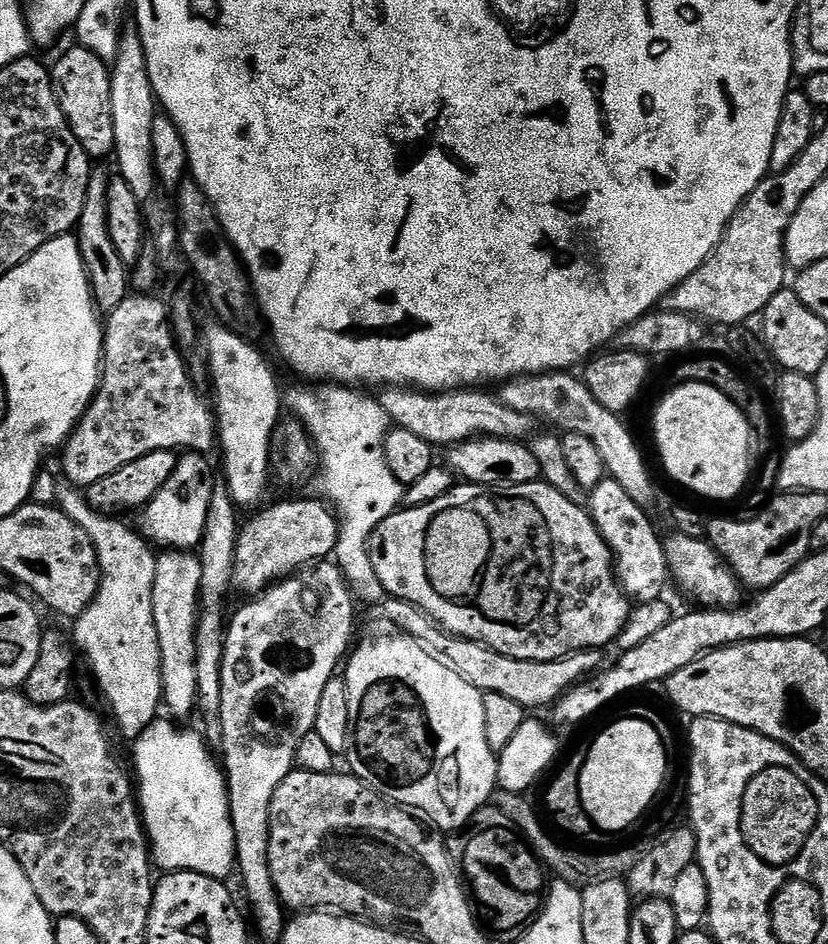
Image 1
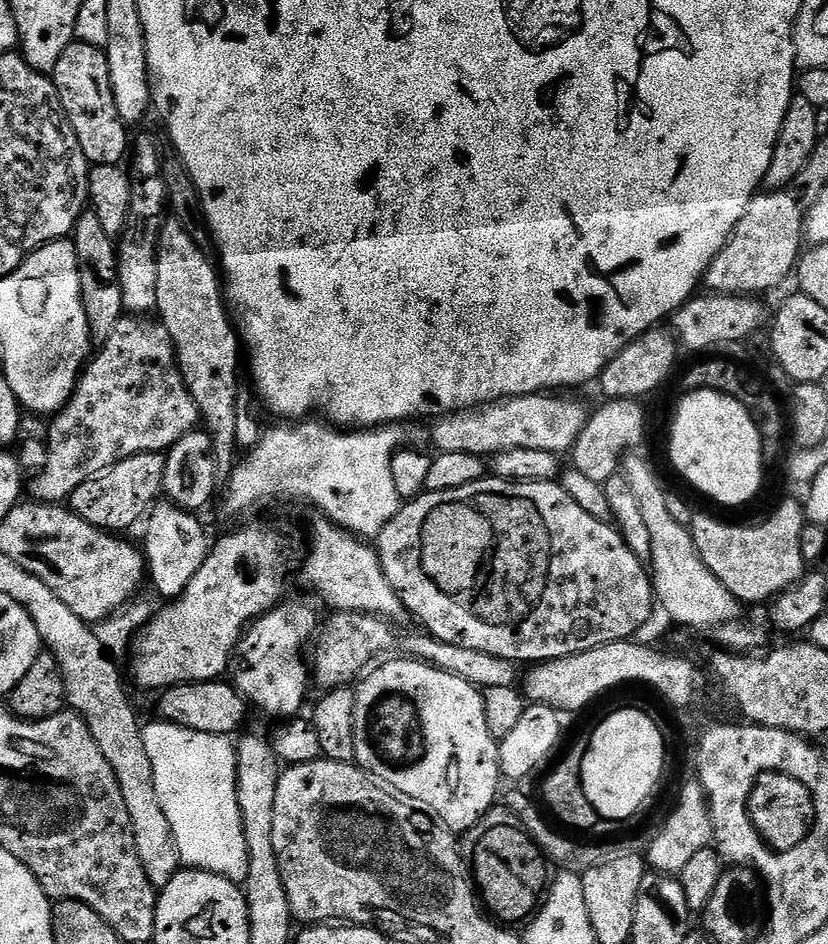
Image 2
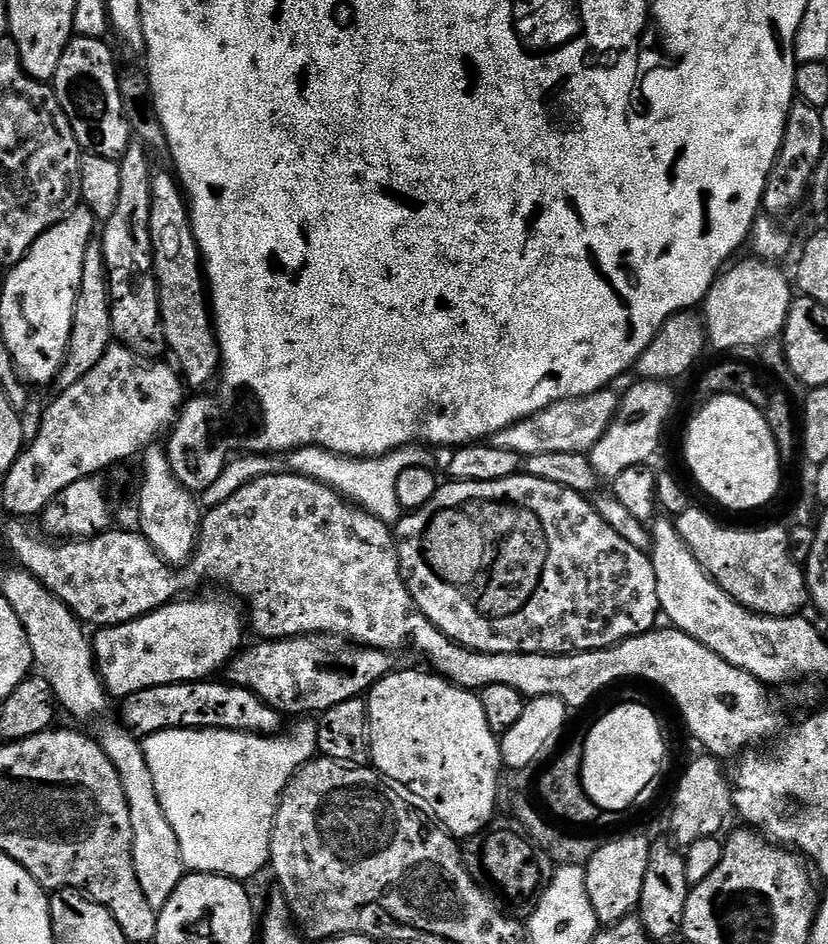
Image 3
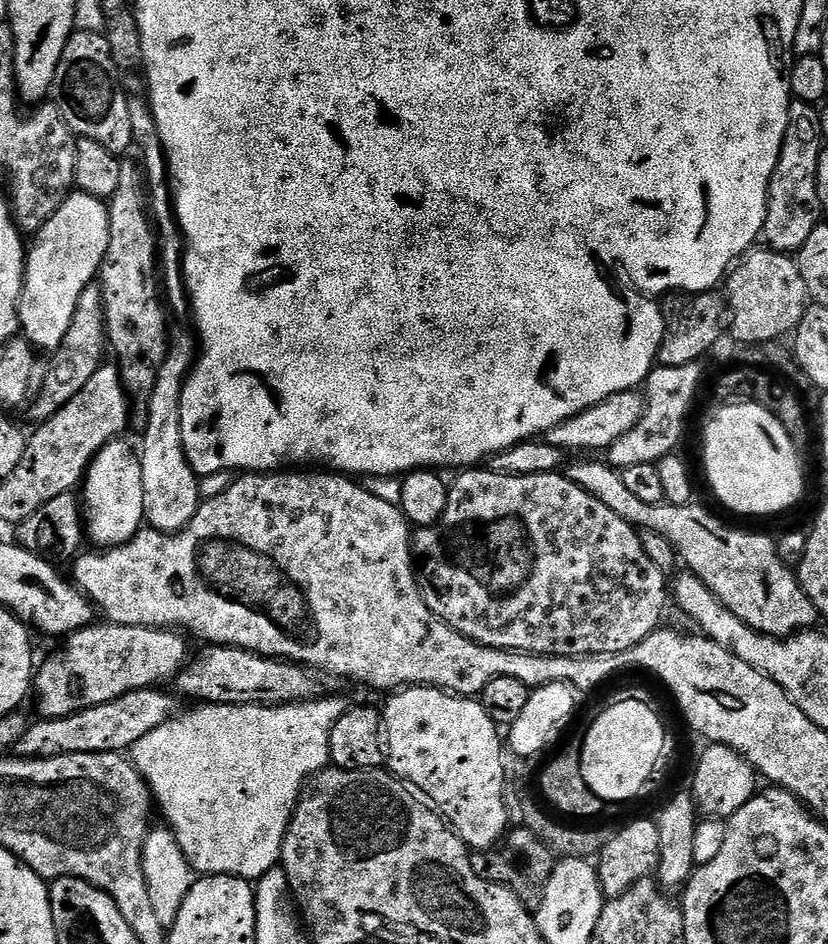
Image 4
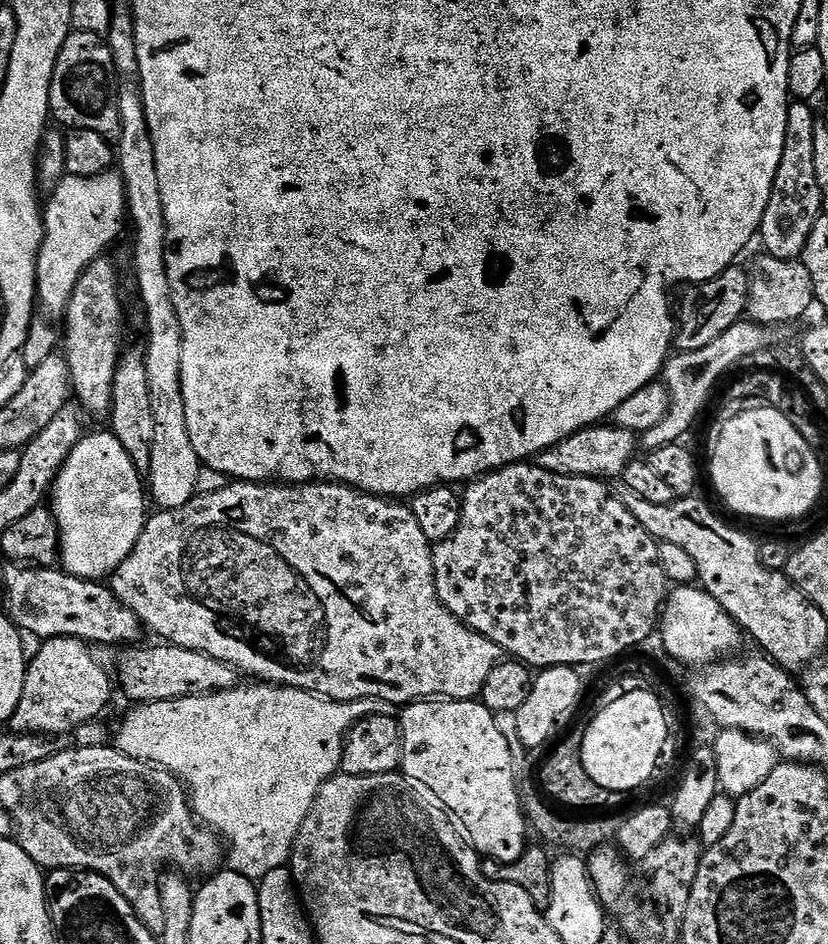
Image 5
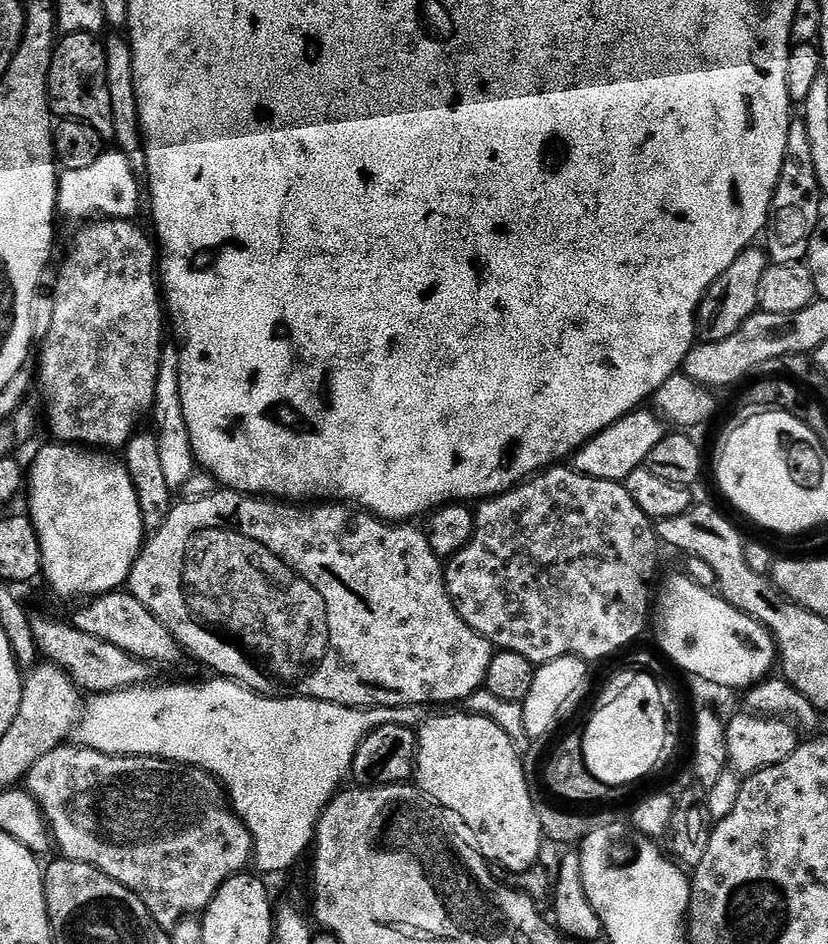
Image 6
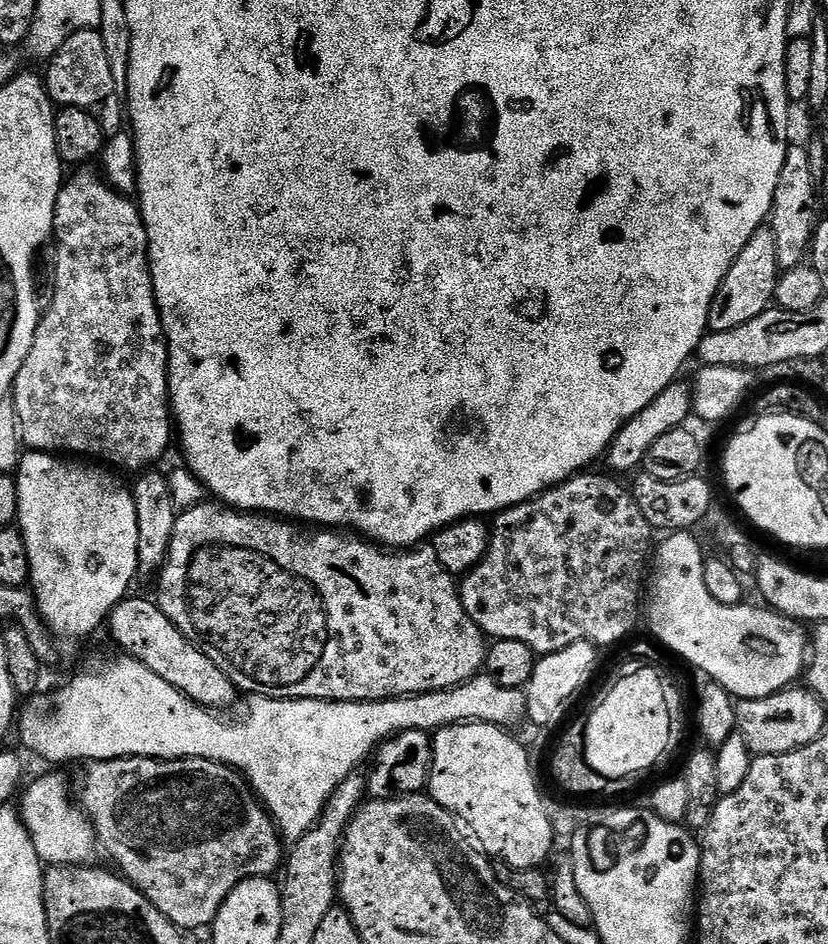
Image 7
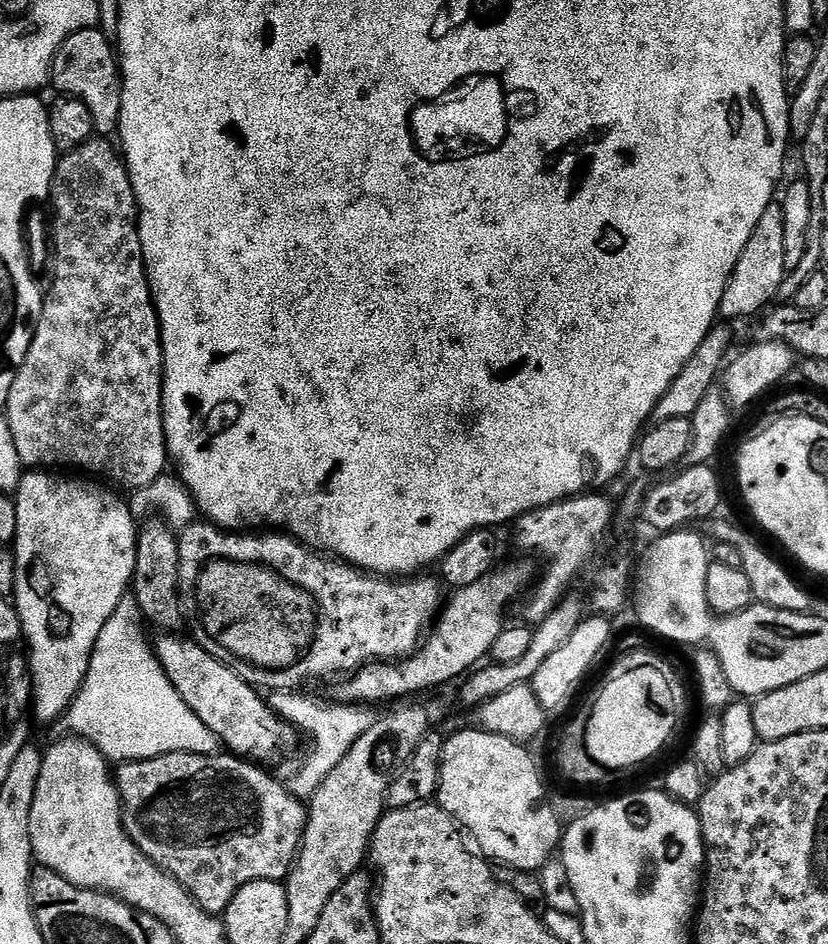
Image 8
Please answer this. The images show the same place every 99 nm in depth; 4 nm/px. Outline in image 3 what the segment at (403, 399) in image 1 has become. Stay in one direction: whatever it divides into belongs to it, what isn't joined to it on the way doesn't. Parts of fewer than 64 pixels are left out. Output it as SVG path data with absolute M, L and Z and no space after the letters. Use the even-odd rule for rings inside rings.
M606 387L601 392L589 396L554 402L546 406L546 410L525 420L519 420L514 426L502 430L497 436L491 437L490 442L502 450L514 450L514 454L521 458L534 454L591 453L595 444L606 434L610 422L614 422L620 409L621 393L612 391L616 390Z

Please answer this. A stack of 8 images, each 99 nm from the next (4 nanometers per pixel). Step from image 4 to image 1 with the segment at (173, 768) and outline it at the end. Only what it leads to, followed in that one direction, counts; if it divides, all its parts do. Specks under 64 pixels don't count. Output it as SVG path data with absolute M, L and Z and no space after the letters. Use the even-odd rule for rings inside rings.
M157 718L152 724L146 726L146 730L142 730L141 736L138 737L131 745L132 762L136 766L136 776L134 772L134 780L138 785L138 807L142 817L144 831L150 845L150 859L161 873L169 872L197 872L203 876L209 876L218 881L223 881L224 876L233 875L236 868L236 839L234 838L234 826L230 818L230 806L228 805L228 781L222 771L221 765L214 757L208 753L208 748L204 745L204 740L196 732L183 732L171 719Z

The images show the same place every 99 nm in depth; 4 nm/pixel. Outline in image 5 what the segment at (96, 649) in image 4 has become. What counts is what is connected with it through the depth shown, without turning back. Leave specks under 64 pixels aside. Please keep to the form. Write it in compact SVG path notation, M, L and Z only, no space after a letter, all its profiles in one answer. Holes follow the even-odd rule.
M55 636L39 645L36 657L27 661L22 698L14 710L11 727L18 732L34 732L49 738L75 733L78 726L97 719L112 700L114 676L95 656L93 645L74 638Z

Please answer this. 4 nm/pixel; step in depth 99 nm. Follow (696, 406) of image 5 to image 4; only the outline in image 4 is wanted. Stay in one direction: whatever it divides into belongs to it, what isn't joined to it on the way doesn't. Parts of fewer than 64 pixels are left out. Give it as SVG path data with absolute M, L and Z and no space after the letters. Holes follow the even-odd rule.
M703 363L687 364L686 366L657 366L653 368L652 373L642 385L644 393L644 413L638 422L638 426L634 426L634 430L630 430L630 434L626 434L622 438L618 438L618 442L614 442L606 450L607 463L611 464L617 470L623 470L630 466L642 466L643 464L655 464L664 456L671 456L677 451L676 448L680 444L680 439L684 436L684 423L688 420L688 411L692 408L692 403L696 400L696 391L700 388L700 379L704 376Z

